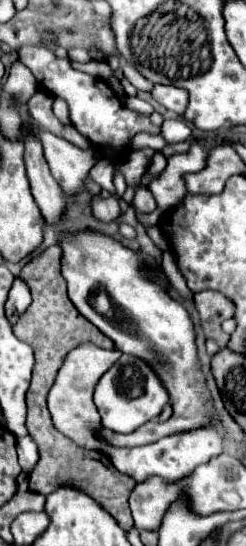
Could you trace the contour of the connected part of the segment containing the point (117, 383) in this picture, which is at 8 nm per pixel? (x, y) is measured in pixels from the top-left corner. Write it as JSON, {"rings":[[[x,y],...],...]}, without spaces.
{"rings":[[[121,355],[99,379],[95,389],[95,405],[101,415],[101,423],[117,433],[131,433],[135,427],[141,427],[145,421],[157,417],[167,401],[167,389],[161,379],[151,371],[151,367],[147,367],[147,363],[143,363],[143,359],[135,359],[133,355]]]}

